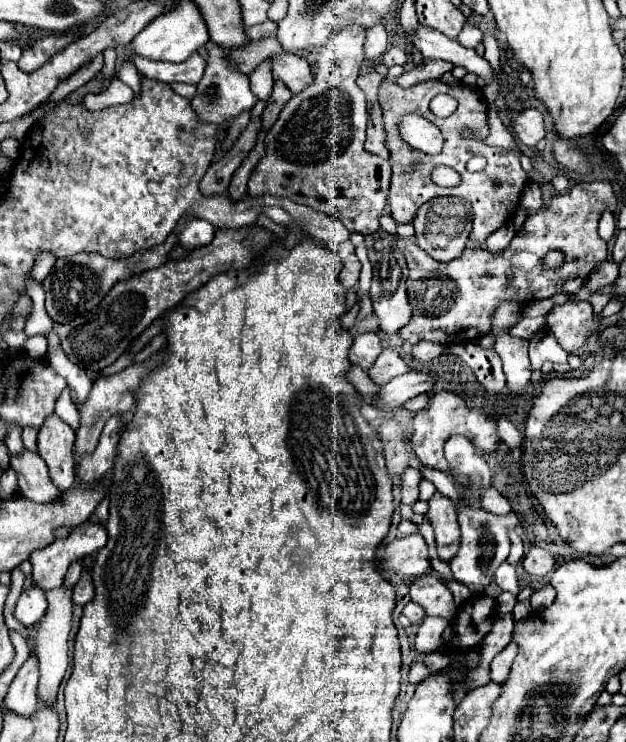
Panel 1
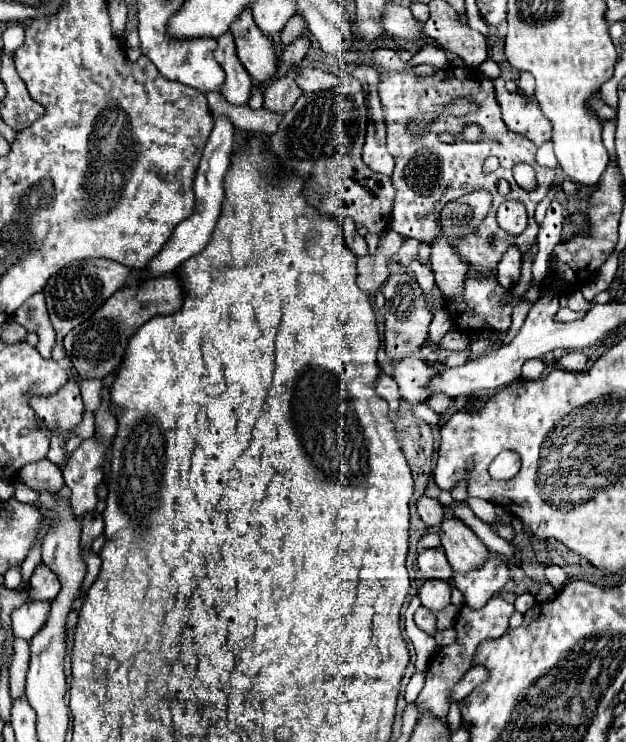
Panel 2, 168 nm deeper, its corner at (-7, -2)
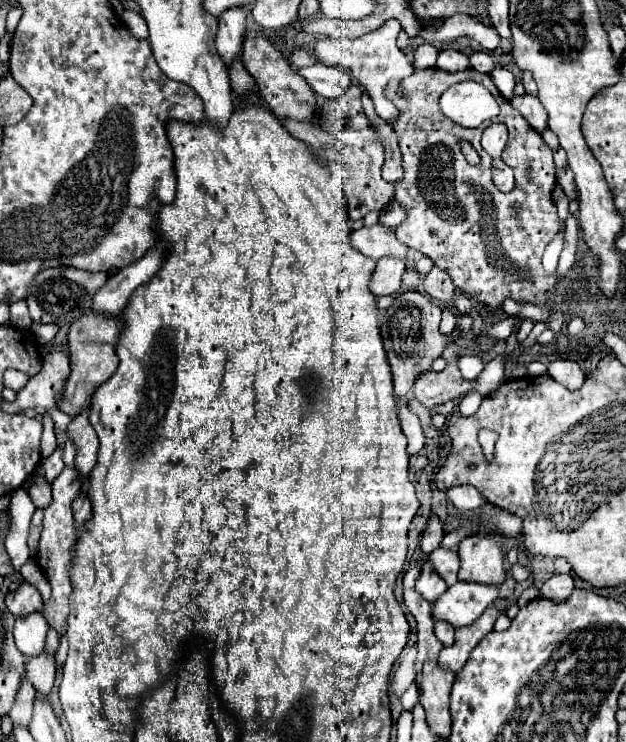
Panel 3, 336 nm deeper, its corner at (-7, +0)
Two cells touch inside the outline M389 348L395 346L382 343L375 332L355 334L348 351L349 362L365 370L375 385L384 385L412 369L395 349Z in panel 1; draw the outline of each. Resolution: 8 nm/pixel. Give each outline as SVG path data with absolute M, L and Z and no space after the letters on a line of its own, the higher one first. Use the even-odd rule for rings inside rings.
M375 332L355 334L352 345L348 351L350 364L358 365L367 372L376 361L385 344Z
M385 345L373 365L367 369L367 375L375 385L384 385L384 383L388 383L391 379L408 373L412 369L411 365L407 366L403 357L395 349L389 348L395 348L395 346Z

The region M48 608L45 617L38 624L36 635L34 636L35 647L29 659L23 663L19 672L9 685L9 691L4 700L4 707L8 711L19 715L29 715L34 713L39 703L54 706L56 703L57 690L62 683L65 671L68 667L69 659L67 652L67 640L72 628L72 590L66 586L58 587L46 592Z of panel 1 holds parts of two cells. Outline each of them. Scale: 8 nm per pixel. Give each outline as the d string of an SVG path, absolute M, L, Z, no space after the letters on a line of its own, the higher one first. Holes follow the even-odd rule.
M66 586L58 587L52 591L46 592L48 608L45 617L38 624L36 635L34 636L35 647L32 653L37 656L39 661L39 684L37 687L38 702L54 706L56 703L57 690L62 683L65 671L68 667L69 659L67 652L67 640L72 628L72 590Z
M31 652L29 659L23 663L9 685L9 691L4 700L5 709L19 715L34 713L39 704L37 697L39 676L39 661Z

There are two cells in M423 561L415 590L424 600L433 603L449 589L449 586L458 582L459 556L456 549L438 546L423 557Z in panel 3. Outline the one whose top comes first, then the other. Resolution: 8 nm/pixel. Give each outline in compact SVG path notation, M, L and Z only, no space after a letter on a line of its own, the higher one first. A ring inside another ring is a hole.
M438 546L429 555L423 557L423 561L429 564L436 573L439 573L448 586L455 585L458 582L460 561L456 549L444 549Z
M422 563L420 567L421 573L415 583L415 590L424 600L430 603L436 602L437 597L441 597L449 589L449 586L429 564Z

